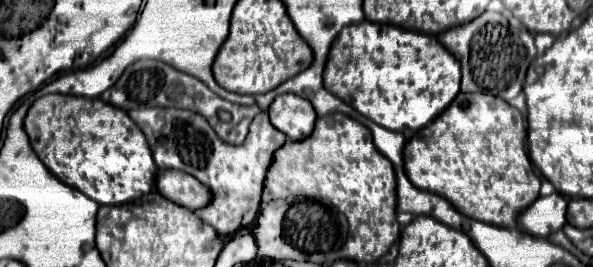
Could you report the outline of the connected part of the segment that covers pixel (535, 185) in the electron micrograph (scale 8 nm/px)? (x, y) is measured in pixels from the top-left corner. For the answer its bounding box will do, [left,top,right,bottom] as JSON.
[404,92,540,228]

